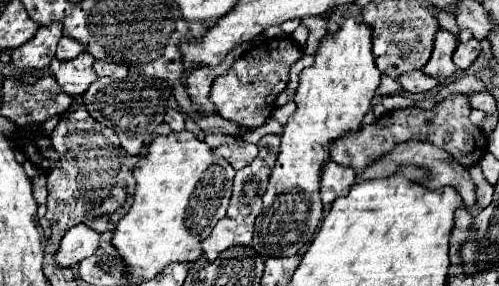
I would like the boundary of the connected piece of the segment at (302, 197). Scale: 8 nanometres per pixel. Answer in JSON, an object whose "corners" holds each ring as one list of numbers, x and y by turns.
{"corners":[[347,17,337,33,327,33,317,47,315,63,303,69,295,91,297,111,289,117,281,135,281,151,271,171,263,195,263,213,251,247,263,257,291,257,301,253,313,239,323,219,319,197,319,171,329,159,329,141,361,127,363,115,371,109,371,99,379,87,381,73,373,59,371,27,355,17]]}

